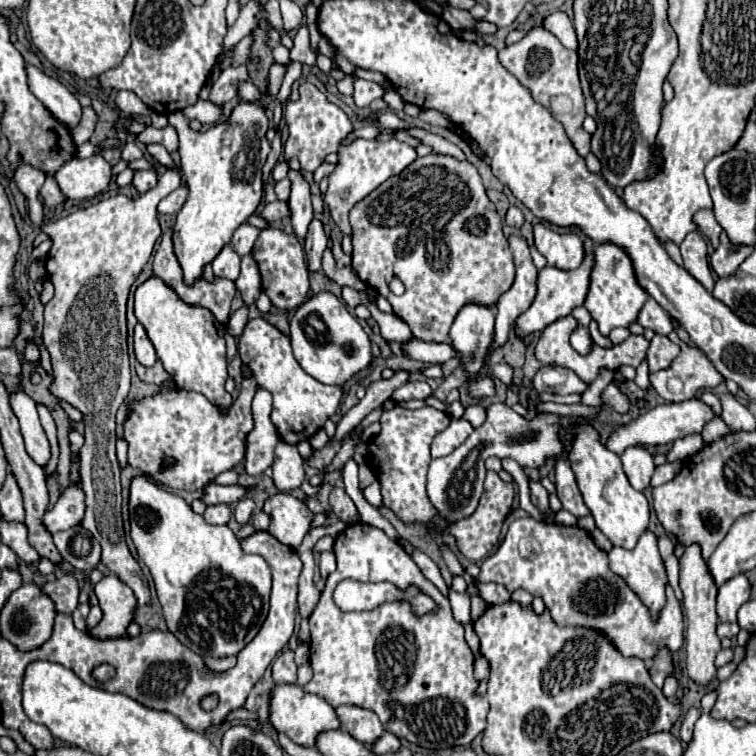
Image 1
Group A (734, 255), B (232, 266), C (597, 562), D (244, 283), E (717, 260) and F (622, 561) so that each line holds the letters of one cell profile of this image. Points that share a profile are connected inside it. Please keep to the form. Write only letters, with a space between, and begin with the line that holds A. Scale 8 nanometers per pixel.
A E
B
C
D
F

